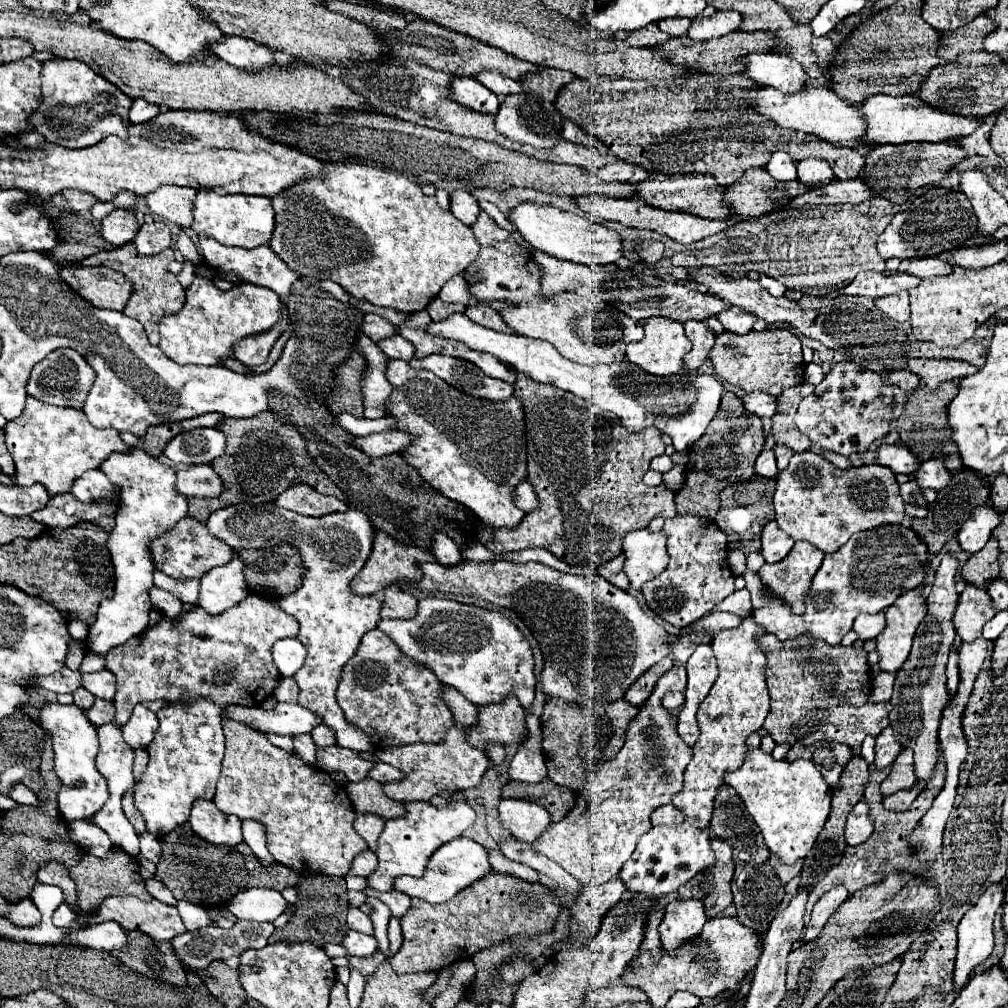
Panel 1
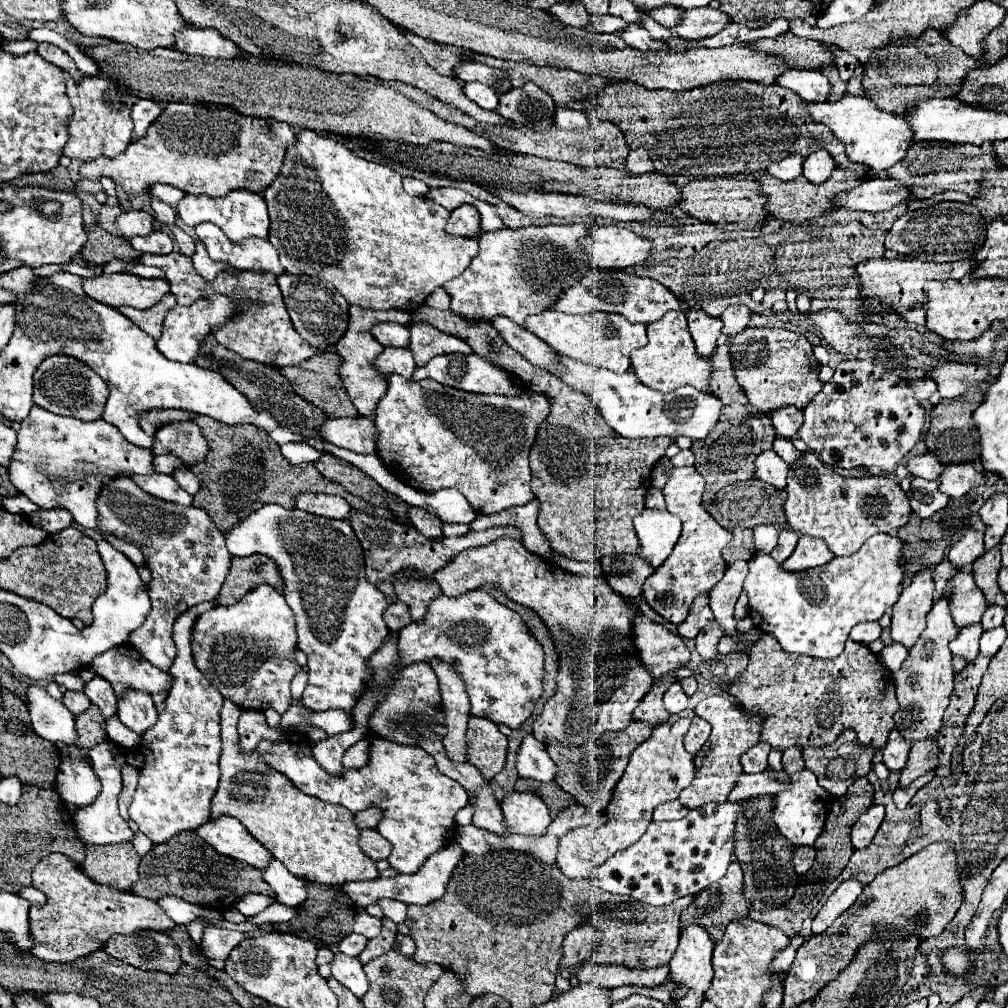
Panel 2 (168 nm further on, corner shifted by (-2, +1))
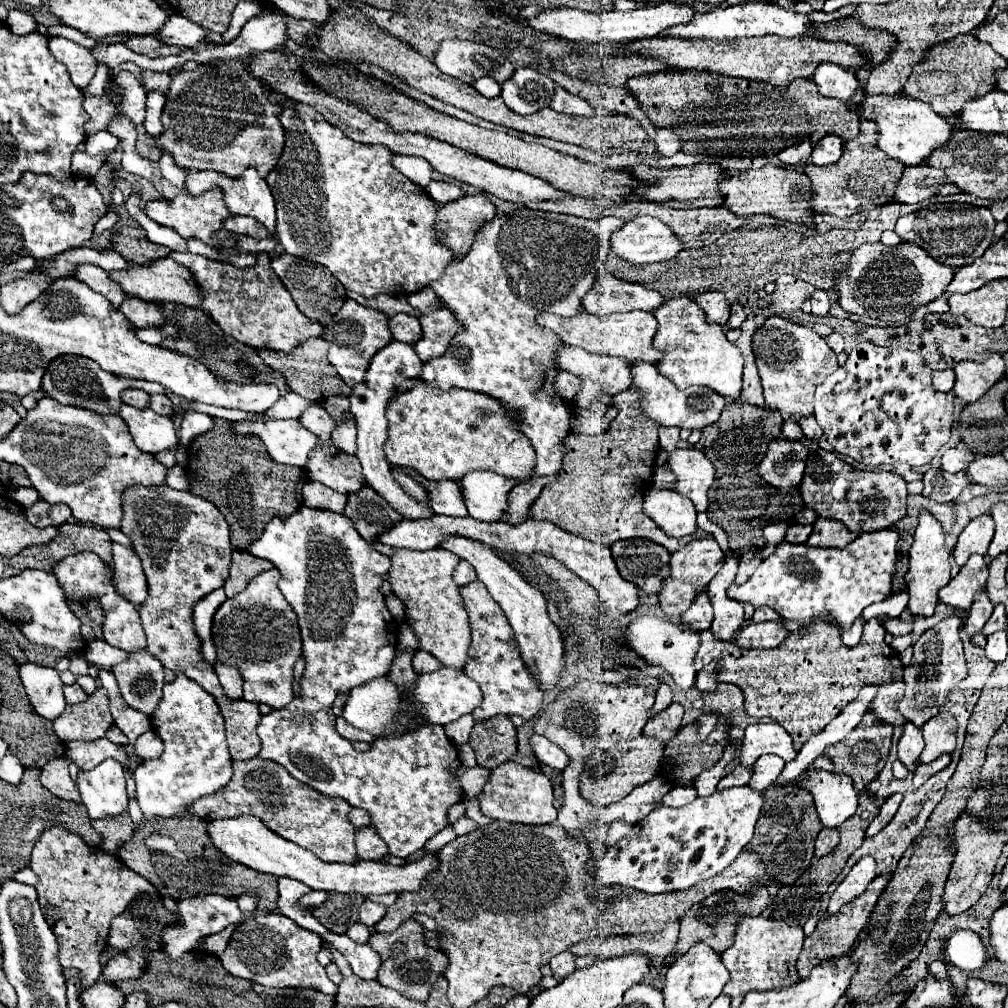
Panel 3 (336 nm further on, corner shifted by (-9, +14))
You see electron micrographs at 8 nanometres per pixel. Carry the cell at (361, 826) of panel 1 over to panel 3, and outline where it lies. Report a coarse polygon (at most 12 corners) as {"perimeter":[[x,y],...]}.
{"perimeter":[[375,828],[355,834],[357,860],[381,860],[387,844]]}

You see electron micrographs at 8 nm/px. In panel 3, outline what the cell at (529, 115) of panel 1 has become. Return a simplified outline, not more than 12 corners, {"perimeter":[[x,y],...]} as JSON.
{"perimeter":[[519,68],[501,84],[503,102],[519,114],[551,104],[555,82]]}

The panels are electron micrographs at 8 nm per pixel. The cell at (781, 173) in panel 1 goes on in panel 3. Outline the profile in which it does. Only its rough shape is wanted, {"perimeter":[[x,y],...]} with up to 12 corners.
{"perimeter":[[809,142],[789,146],[779,152],[779,160],[785,166],[809,160]]}

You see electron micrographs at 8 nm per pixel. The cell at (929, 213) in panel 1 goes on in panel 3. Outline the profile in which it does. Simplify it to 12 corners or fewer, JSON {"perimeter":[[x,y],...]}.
{"perimeter":[[987,208],[901,216],[895,232],[951,268],[995,242]]}

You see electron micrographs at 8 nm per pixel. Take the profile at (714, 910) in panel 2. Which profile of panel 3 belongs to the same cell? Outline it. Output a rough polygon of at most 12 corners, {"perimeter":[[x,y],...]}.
{"perimeter":[[765,886],[755,896],[723,890],[681,918],[671,966],[697,942],[723,954],[739,916],[759,916],[771,904]]}

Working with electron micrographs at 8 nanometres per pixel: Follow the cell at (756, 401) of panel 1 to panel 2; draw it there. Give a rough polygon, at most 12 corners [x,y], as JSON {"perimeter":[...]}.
{"perimeter":[[774,409],[770,421],[780,437],[790,439],[802,425],[800,409]]}

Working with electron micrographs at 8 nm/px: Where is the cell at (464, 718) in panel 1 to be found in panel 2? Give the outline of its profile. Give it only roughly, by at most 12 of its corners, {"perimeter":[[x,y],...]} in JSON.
{"perimeter":[[470,717],[468,763],[490,781],[506,763],[508,739],[494,721]]}

